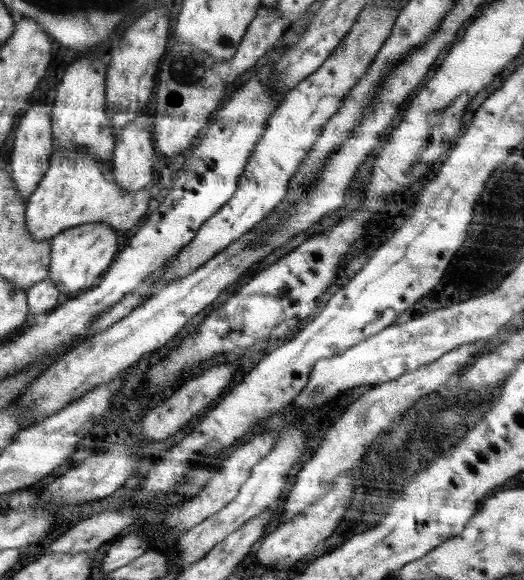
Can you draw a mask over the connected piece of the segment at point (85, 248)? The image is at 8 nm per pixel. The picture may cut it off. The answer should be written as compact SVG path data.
M84 223L72 229L58 233L50 240L50 264L48 276L50 282L62 295L72 298L96 285L108 267L114 262L114 254L118 247L118 236L104 223Z

